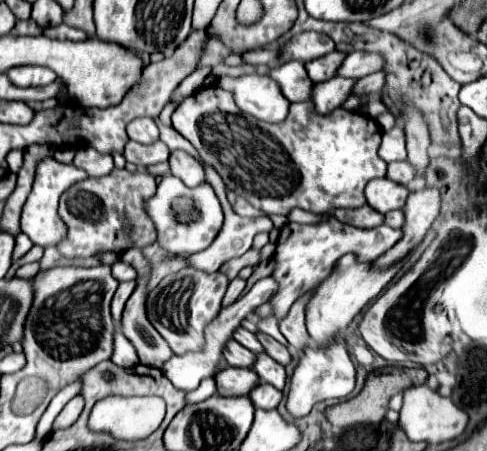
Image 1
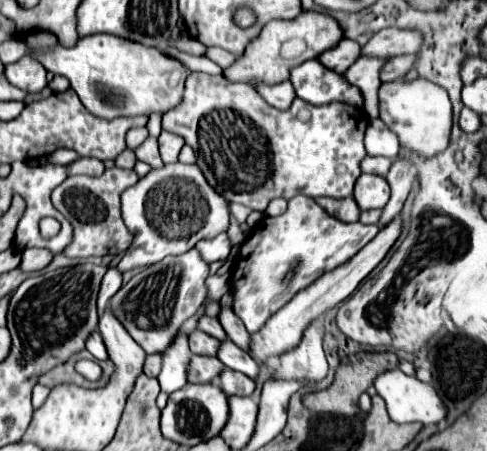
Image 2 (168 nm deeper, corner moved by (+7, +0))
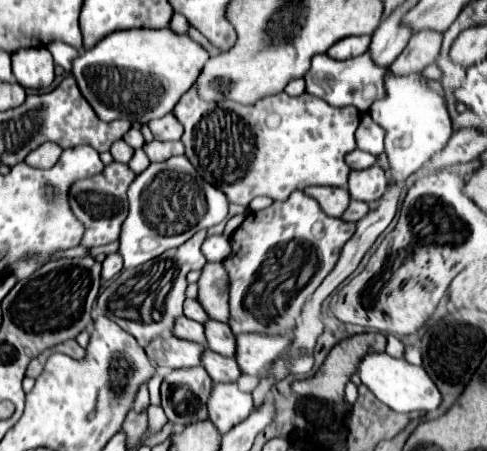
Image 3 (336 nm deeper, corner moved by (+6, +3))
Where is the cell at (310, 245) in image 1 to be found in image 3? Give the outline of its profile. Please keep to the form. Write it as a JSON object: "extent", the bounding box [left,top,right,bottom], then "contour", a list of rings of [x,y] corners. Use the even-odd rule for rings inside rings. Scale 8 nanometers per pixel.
{"extent":[224,192,356,334],"contour":[[[292,192],[288,200],[274,202],[270,208],[250,212],[242,226],[232,234],[232,252],[224,260],[224,268],[230,276],[230,328],[234,334],[278,334],[296,326],[302,304],[322,284],[322,280],[334,270],[342,246],[354,236],[356,224],[340,218],[326,216],[320,204],[304,192]]]}

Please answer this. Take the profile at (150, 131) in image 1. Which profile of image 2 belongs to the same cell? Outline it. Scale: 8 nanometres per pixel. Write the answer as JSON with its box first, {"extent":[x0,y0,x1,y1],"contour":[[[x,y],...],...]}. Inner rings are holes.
{"extent":[127,127,147,149],"contour":[[[139,127],[139,129],[131,129],[129,133],[127,133],[127,149],[137,149],[145,139],[147,139],[147,129],[145,127]]]}

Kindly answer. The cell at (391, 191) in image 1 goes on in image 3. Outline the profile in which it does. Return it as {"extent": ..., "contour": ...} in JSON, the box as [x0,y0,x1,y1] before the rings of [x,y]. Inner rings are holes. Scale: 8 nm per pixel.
{"extent":[348,164,388,204],"contour":[[[374,164],[374,168],[368,168],[368,170],[350,172],[348,192],[354,200],[362,200],[368,204],[376,202],[386,192],[386,186],[388,186],[388,180],[384,176],[384,170],[378,164]]]}

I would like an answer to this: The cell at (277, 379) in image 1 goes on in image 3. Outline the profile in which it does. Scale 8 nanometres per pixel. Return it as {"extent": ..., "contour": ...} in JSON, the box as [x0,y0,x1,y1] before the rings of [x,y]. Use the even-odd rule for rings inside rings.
{"extent":[204,320,236,358],"contour":[[[208,320],[208,324],[204,324],[204,328],[206,328],[206,340],[208,340],[210,350],[214,350],[216,354],[228,356],[228,358],[236,356],[236,338],[228,324]]]}

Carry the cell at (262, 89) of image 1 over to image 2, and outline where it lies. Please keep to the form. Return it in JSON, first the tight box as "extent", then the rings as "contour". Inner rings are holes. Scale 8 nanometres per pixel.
{"extent":[255,81,297,109],"contour":[[[283,81],[277,85],[255,85],[255,87],[261,93],[261,97],[277,109],[287,109],[293,103],[293,99],[297,97],[293,91],[293,85],[289,81]]]}

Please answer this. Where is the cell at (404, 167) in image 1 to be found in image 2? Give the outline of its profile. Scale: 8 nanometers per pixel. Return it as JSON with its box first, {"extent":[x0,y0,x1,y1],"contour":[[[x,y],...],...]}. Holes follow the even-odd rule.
{"extent":[361,155,391,177],"contour":[[[367,155],[361,161],[361,171],[363,173],[375,173],[375,175],[381,175],[381,177],[387,175],[389,167],[391,167],[391,161],[387,157],[369,157]]]}

